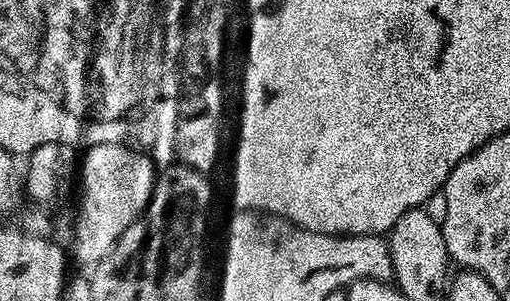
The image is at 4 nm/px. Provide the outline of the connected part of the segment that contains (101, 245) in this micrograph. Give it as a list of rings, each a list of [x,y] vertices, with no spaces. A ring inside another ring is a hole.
[[[103,143],[90,145],[79,161],[81,194],[77,197],[77,214],[73,226],[63,240],[68,256],[92,267],[102,261],[115,243],[131,227],[135,218],[149,205],[153,184],[157,182],[155,162],[146,153],[128,149],[125,145]]]

